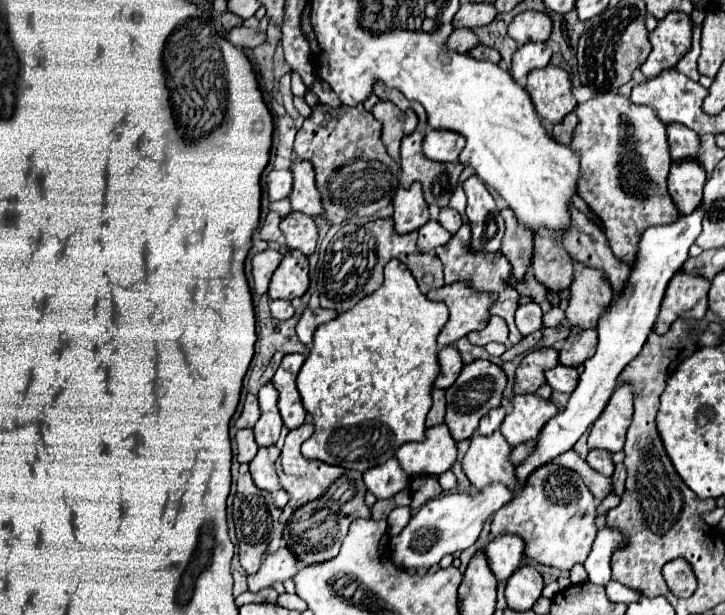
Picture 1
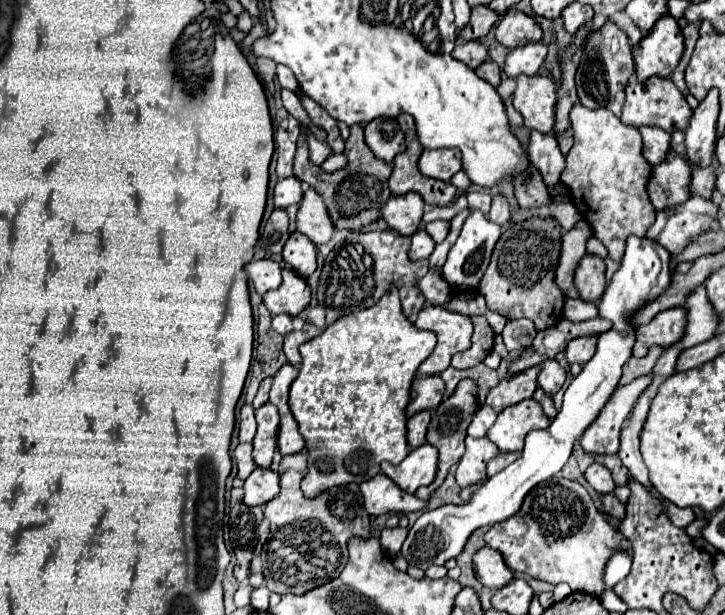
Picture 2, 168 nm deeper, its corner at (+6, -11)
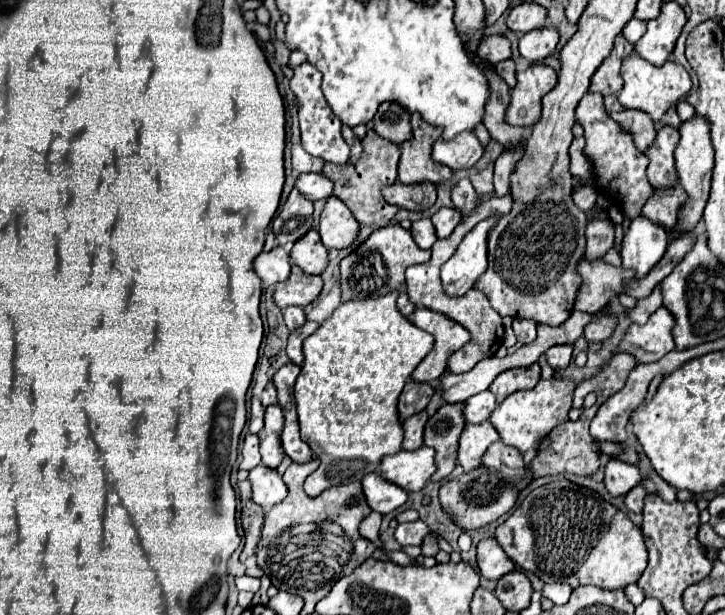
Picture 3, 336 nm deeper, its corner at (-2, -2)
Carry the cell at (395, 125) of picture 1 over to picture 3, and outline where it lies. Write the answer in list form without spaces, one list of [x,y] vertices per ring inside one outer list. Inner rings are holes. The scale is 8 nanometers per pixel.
[[[382,103],[374,117],[374,131],[384,139],[400,145],[412,139],[410,113],[396,103]]]

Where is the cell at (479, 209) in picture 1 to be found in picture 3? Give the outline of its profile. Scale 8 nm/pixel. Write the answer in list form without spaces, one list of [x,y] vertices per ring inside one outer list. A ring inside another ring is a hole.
[[[496,217],[480,221],[466,233],[456,253],[442,265],[442,285],[448,295],[464,295],[474,287],[488,267],[488,233],[498,223]]]

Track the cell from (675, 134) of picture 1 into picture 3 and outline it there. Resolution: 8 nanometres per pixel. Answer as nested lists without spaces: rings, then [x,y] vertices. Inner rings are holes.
[[[626,109],[622,113],[614,113],[612,115],[622,127],[626,127],[628,131],[632,131],[634,135],[634,143],[640,151],[646,151],[648,147],[652,147],[652,143],[656,141],[656,127],[654,121],[650,119],[650,115],[646,115],[644,111],[638,109]]]

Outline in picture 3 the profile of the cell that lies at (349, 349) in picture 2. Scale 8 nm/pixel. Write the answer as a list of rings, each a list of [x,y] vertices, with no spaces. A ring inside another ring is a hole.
[[[388,293],[378,299],[342,303],[332,317],[304,339],[304,365],[294,385],[294,397],[298,405],[300,435],[322,461],[304,483],[304,491],[310,497],[320,495],[334,485],[360,481],[364,475],[378,469],[384,455],[396,455],[402,451],[404,429],[398,415],[398,397],[412,371],[432,351],[434,337],[418,329],[398,311],[396,297],[398,293]]]

